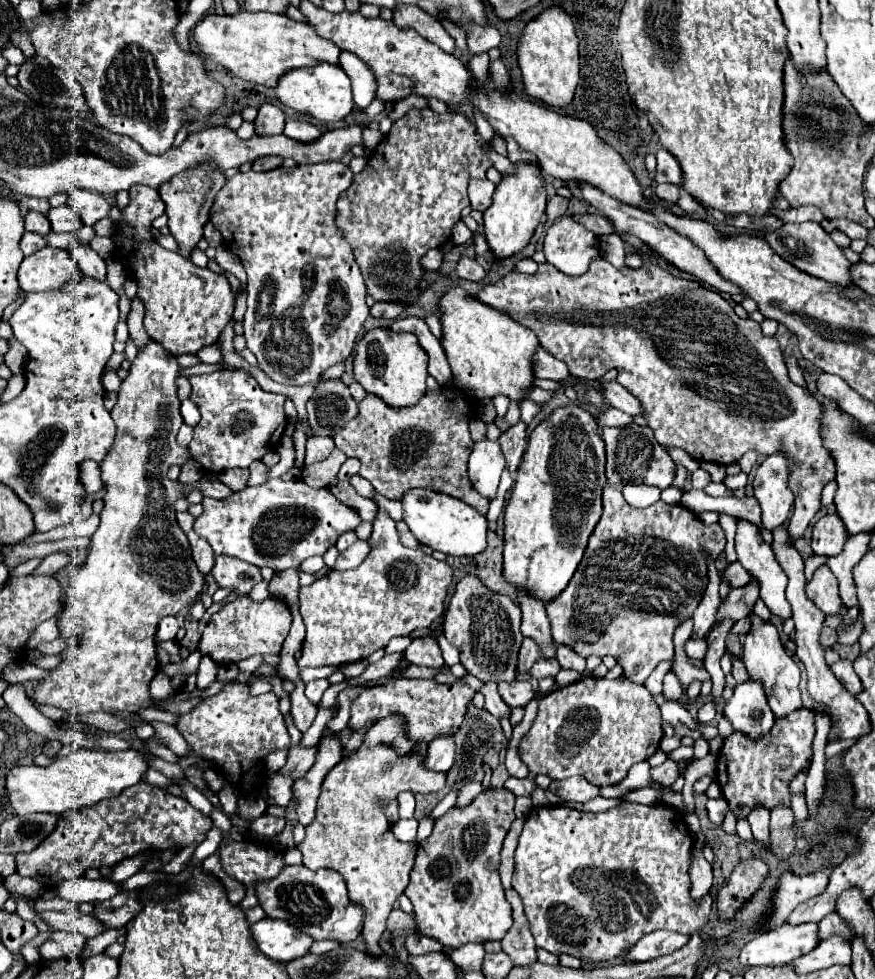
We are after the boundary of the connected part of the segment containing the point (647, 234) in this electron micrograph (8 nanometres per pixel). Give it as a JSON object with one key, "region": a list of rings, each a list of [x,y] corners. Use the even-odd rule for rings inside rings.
{"region":[[[581,184],[581,188],[583,188],[583,198],[585,198],[593,208],[597,208],[603,216],[607,216],[607,218],[613,222],[613,226],[617,228],[619,234],[637,236],[637,238],[639,238],[641,242],[645,242],[651,250],[657,250],[665,260],[673,262],[675,266],[679,266],[679,268],[683,268],[683,270],[687,270],[687,272],[691,272],[691,274],[695,274],[699,280],[703,280],[705,284],[713,286],[713,288],[719,290],[719,292],[741,294],[741,290],[737,290],[737,286],[733,286],[733,282],[721,278],[721,276],[713,270],[713,266],[709,266],[709,262],[705,262],[705,256],[701,254],[701,250],[697,250],[693,244],[689,244],[687,238],[681,238],[681,234],[677,234],[675,230],[669,230],[669,226],[665,226],[663,222],[657,222],[657,218],[653,218],[651,214],[645,214],[645,210],[637,210],[637,208],[633,208],[633,206],[625,206],[625,204],[621,204],[619,200],[615,200],[615,198],[611,198],[611,196],[607,196],[607,194],[603,194],[603,192],[597,190],[595,186],[585,186],[585,184]]]}

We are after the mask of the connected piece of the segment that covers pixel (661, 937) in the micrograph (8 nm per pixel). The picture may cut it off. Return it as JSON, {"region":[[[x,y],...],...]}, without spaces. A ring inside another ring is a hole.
{"region":[[[655,930],[645,934],[635,946],[627,948],[621,960],[625,962],[645,962],[653,960],[657,956],[671,954],[673,950],[685,946],[689,942],[689,936],[677,934],[677,932],[665,932],[665,930]]]}

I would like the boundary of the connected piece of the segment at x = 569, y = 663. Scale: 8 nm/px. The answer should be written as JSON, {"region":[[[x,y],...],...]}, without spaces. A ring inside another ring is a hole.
{"region":[[[557,646],[557,660],[559,660],[559,664],[563,666],[563,668],[571,668],[571,670],[577,670],[579,674],[583,674],[585,672],[585,668],[587,668],[587,660],[583,658],[583,656],[579,656],[575,650],[571,650],[569,646]]]}

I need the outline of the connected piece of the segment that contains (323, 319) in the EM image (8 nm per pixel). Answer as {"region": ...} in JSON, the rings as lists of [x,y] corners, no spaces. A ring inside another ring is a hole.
{"region":[[[343,162],[279,166],[269,172],[247,170],[229,178],[211,206],[211,222],[223,234],[227,248],[241,258],[247,272],[247,312],[243,318],[247,348],[257,356],[259,368],[279,384],[317,384],[327,368],[349,358],[369,316],[365,280],[351,244],[335,224],[337,200],[351,182],[353,172]]]}

